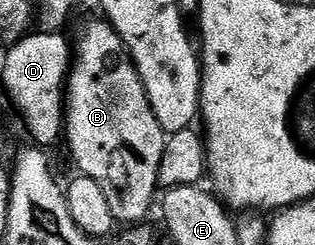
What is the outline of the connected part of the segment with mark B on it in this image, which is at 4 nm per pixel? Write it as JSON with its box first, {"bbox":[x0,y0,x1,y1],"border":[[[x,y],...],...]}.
{"bbox":[63,17,167,224],"border":[[[98,17],[94,23],[87,24],[77,43],[75,39],[75,58],[68,71],[63,102],[63,135],[66,140],[69,138],[69,147],[73,150],[74,161],[77,162],[76,170],[99,181],[103,193],[107,193],[107,205],[111,205],[111,213],[118,224],[140,224],[144,220],[141,218],[155,207],[155,196],[159,191],[159,165],[167,136],[159,121],[155,121],[155,113],[147,101],[143,81],[135,69],[127,45],[119,37],[117,30],[104,18]]]}

